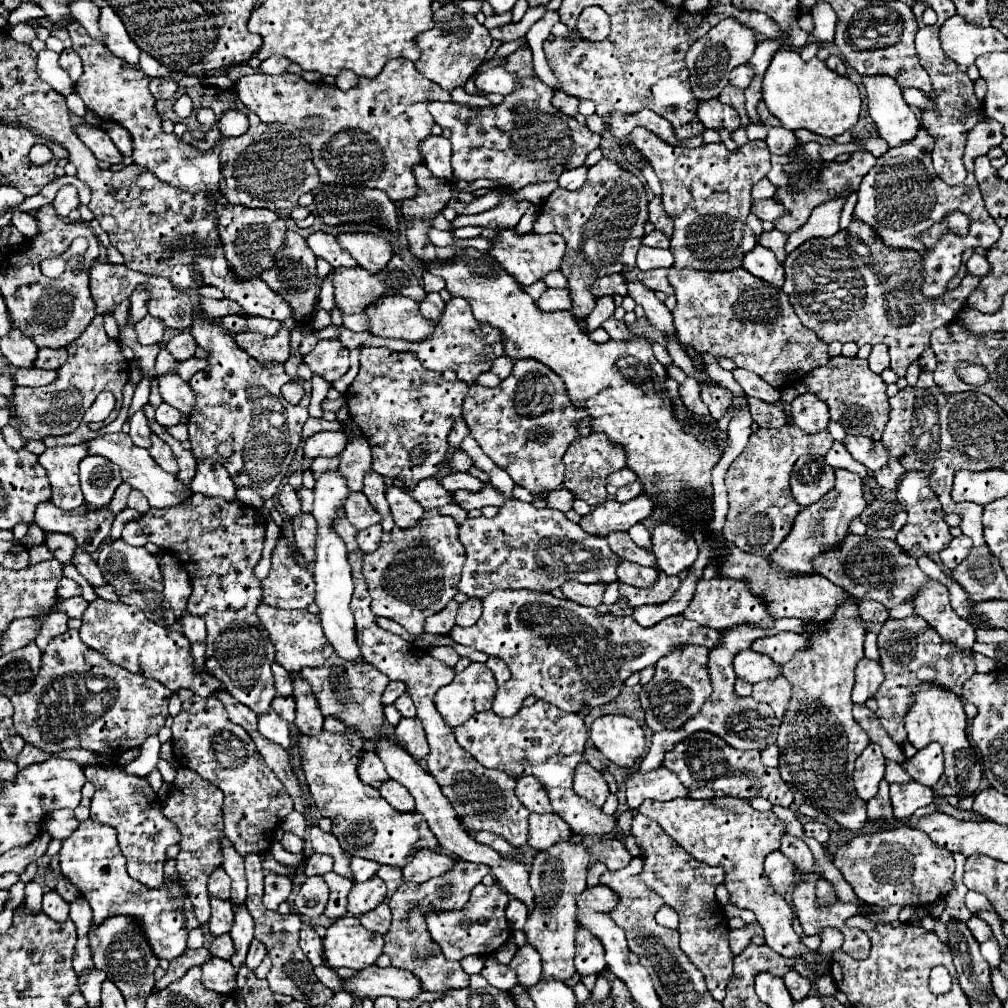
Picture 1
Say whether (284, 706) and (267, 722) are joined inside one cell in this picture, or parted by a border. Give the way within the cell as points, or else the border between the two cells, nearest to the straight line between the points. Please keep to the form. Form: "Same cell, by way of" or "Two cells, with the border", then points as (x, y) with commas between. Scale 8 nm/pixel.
Two cells, with the border (271, 706), (276, 710), (276, 713), (278, 713), (278, 715), (280, 715), (281, 718), (284, 718), (289, 724), (293, 725)

